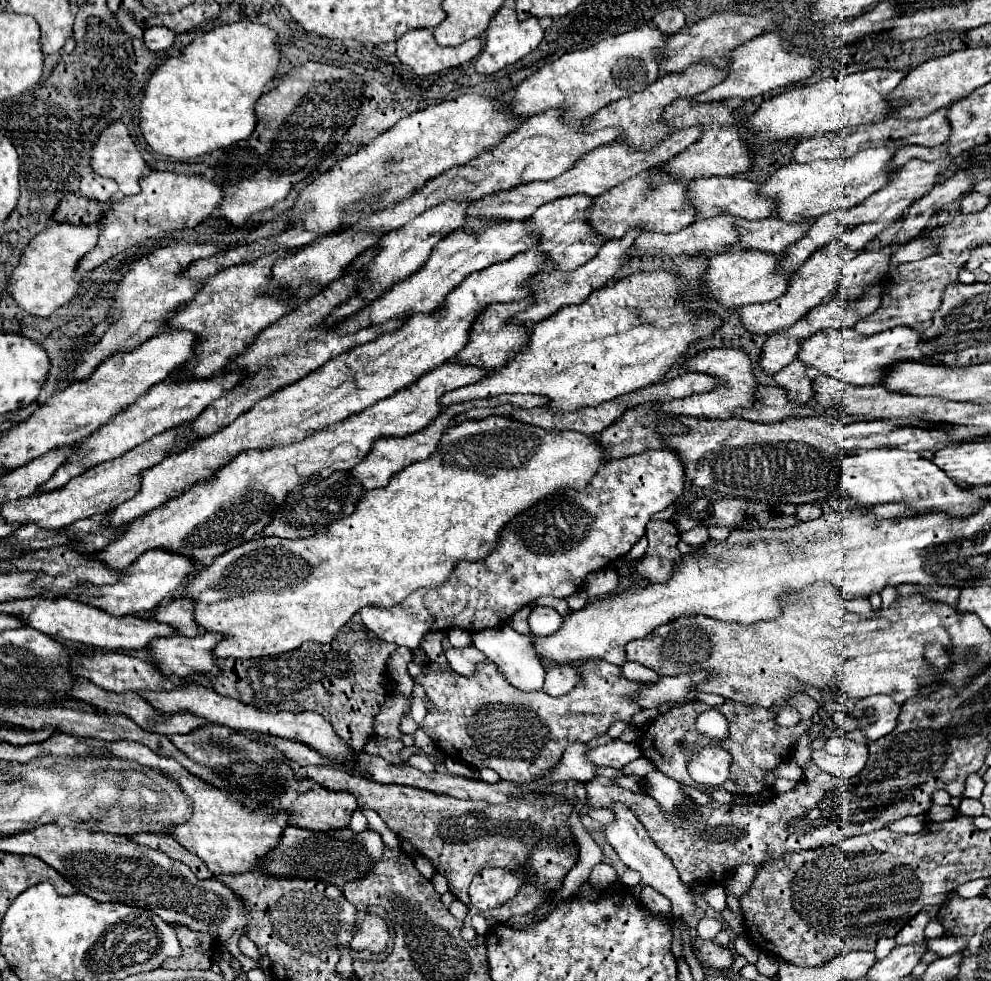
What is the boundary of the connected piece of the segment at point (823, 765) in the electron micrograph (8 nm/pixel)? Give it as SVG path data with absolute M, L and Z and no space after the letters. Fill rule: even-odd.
M846 739L846 753L842 757L838 755L830 755L824 749L818 749L812 753L812 761L826 773L838 777L838 779L850 779L854 775L858 775L864 765L866 765L866 757L868 757L868 743L856 743Z

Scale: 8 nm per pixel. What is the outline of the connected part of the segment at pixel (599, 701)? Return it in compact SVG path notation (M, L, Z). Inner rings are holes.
M590 659L584 661L580 667L580 681L578 685L560 697L550 697L544 691L532 691L522 693L506 683L504 675L490 665L490 661L478 665L478 669L470 677L462 677L456 671L446 671L438 663L428 661L426 671L416 677L416 683L424 687L426 697L432 703L432 709L428 709L428 715L422 721L422 731L434 741L434 745L448 757L452 757L458 763L472 765L476 769L488 767L494 769L500 779L524 785L542 779L552 767L558 765L564 749L574 741L590 741L596 735L602 735L608 731L608 727L614 721L630 723L632 715L640 711L632 695L642 687L642 683L628 681L620 675L618 665L610 665L602 659Z

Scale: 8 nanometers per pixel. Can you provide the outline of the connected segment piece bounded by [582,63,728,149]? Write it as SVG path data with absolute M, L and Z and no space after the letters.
M702 63L692 65L684 73L662 75L656 83L648 85L644 91L606 105L596 115L592 115L588 119L588 123L584 123L582 127L588 133L598 131L598 129L606 129L606 127L618 127L620 129L620 141L626 141L626 145L630 145L630 149L652 149L654 145L658 145L668 135L668 127L660 119L664 107L668 103L680 99L680 97L694 97L694 95L698 95L706 89L718 85L720 81L724 81L726 75L728 73L724 69L718 69L718 67L712 67L712 65L702 65Z

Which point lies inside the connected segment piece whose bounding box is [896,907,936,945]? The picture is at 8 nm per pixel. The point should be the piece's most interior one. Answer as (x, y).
(913, 931)

